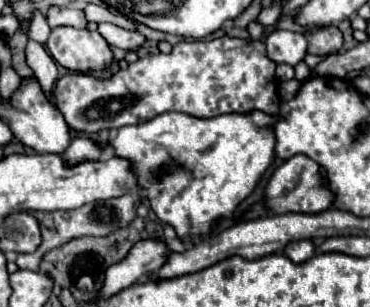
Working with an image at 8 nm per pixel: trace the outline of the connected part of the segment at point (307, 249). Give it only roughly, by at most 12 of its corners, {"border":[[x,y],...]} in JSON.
{"border":[[309,239],[289,243],[283,253],[293,263],[303,263],[315,255]]}

